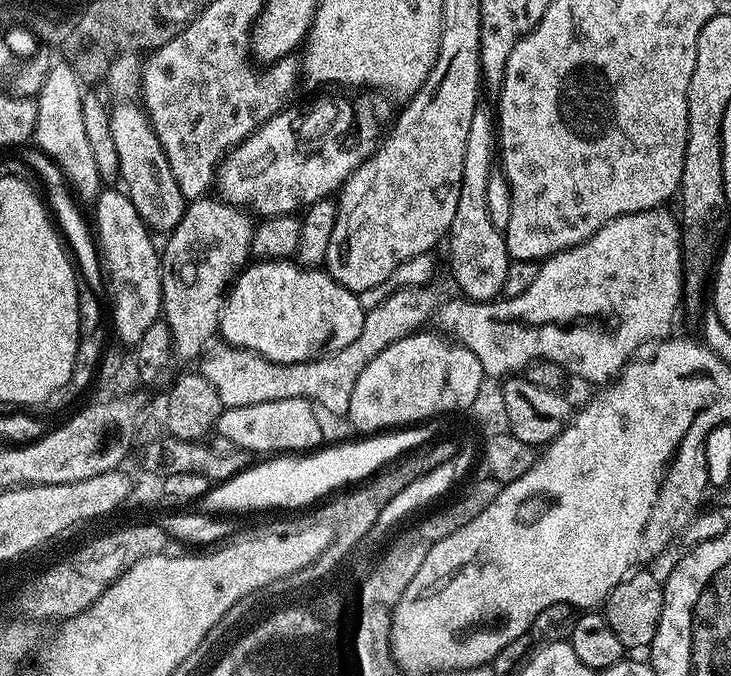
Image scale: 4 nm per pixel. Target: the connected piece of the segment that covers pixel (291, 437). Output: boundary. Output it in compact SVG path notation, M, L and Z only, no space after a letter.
M307 396L290 398L279 398L277 401L257 402L248 406L225 407L222 415L216 419L215 431L220 431L224 440L229 440L231 447L243 450L249 454L264 452L260 454L299 454L307 453L309 450L319 449L325 443L324 432L320 429L321 417L318 409Z

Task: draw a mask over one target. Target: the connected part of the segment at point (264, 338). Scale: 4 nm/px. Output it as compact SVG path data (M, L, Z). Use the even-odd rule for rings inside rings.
M260 260L247 265L235 277L220 309L218 336L225 344L246 348L276 363L298 363L317 360L329 352L337 352L358 334L362 334L365 310L359 304L357 293L346 290L327 270L306 268L299 262L287 260Z

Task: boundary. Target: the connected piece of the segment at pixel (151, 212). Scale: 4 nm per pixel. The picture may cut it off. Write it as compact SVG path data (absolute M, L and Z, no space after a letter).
M136 54L118 55L109 66L106 84L120 99L110 108L110 130L114 134L114 147L118 150L120 180L128 183L126 191L130 202L134 202L134 210L138 210L153 233L167 234L182 222L186 201L179 182L174 178L168 156L162 150L162 142L158 142L158 134L148 120L148 113L137 103L140 100L141 71L142 60Z

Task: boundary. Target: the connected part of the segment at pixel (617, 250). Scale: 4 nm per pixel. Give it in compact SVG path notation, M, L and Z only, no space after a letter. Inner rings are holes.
M661 206L619 216L581 244L555 252L537 267L534 282L522 294L491 302L445 299L434 313L435 327L466 346L482 362L485 377L504 378L524 370L532 360L553 360L565 373L573 372L595 386L609 383L624 371L625 364L647 340L656 342L671 333L668 331L676 320L676 311L682 308L682 228L677 217L673 213L672 217L666 209Z

